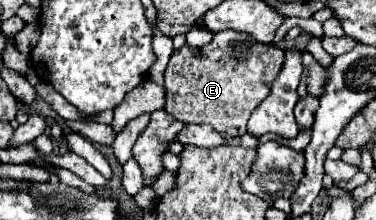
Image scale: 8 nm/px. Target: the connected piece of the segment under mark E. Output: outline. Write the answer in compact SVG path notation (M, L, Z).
M223 29L205 47L183 45L175 49L165 71L165 111L183 123L205 123L217 133L241 137L249 115L267 97L273 79L283 65L283 49L259 45L247 33Z

